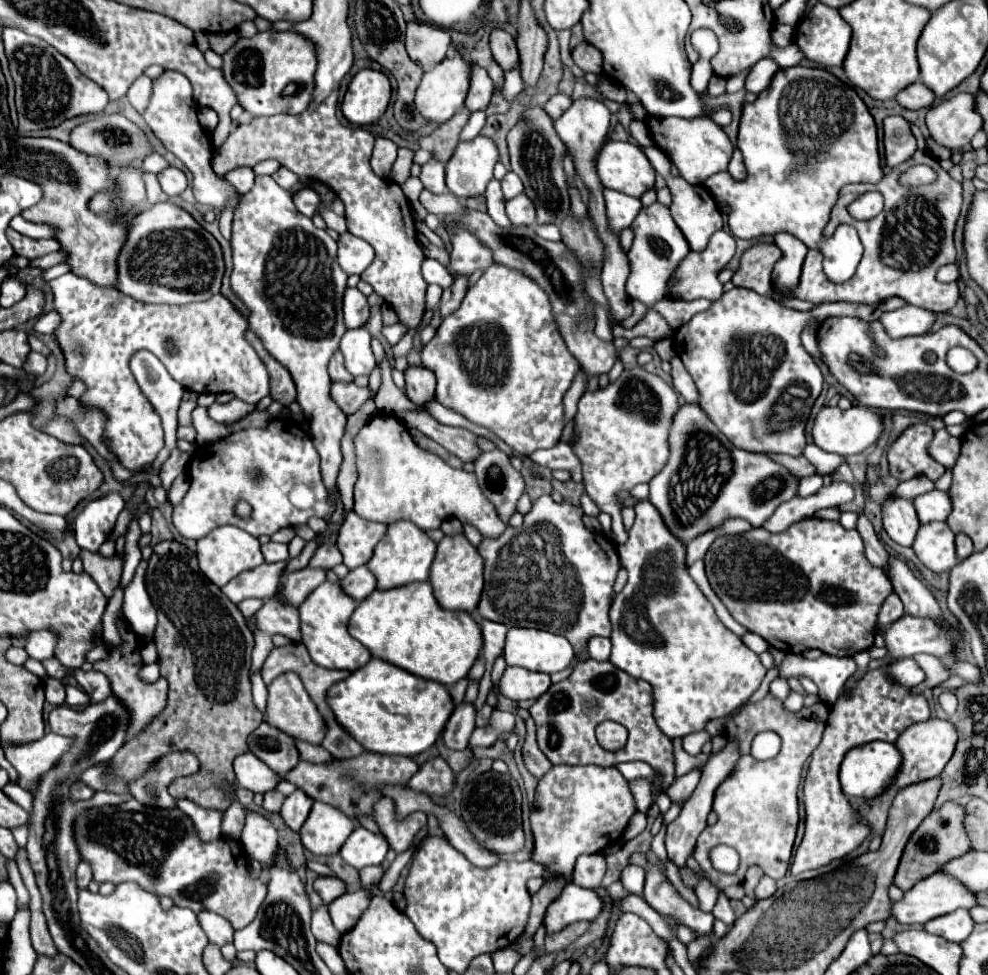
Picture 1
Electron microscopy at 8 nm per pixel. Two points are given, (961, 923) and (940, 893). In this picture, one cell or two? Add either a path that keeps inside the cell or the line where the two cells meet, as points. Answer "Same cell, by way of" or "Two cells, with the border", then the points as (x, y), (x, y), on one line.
Two cells, with the border (923, 926), (927, 921), (939, 915), (952, 913), (960, 908), (969, 910)

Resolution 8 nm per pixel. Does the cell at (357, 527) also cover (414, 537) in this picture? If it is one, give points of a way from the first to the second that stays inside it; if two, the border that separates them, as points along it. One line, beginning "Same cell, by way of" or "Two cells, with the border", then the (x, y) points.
Two cells, with the border (366, 565), (369, 559), (371, 559), (377, 543), (386, 535), (389, 525)

